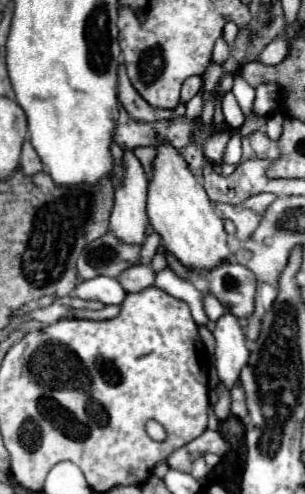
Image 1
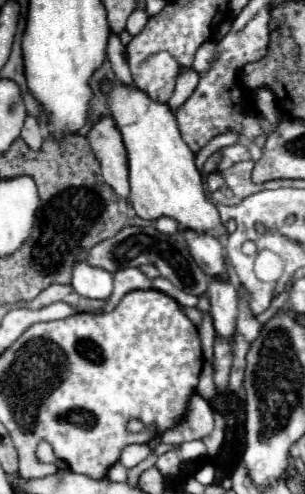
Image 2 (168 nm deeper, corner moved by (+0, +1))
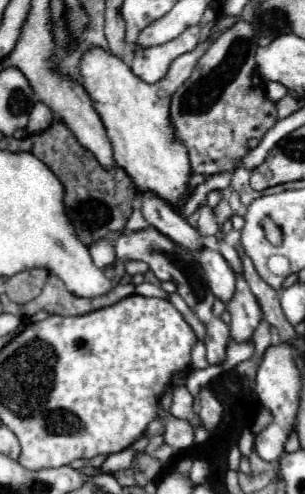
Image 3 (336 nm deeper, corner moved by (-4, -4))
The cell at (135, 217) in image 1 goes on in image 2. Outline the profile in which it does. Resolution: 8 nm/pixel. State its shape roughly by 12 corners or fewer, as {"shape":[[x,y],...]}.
{"shape":[[112,117],[90,131],[104,181],[132,207],[128,155]]}

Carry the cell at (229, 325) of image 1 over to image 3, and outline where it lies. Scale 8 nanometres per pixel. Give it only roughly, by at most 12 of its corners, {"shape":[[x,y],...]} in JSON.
{"shape":[[200,248],[196,260],[214,296],[228,302],[236,282],[220,252]]}

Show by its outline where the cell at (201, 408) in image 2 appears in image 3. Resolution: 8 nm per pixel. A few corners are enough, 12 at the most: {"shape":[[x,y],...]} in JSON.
{"shape":[[184,386],[174,388],[170,410],[176,418],[202,426],[194,414],[192,394]]}

